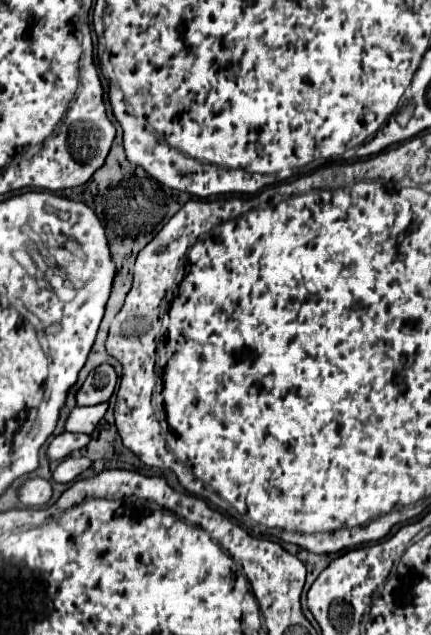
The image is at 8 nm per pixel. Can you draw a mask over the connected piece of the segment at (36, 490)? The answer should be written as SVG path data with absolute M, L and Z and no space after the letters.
M29 477L23 481L23 485L17 489L19 501L27 507L39 507L45 505L51 497L51 485L47 479L41 477Z

